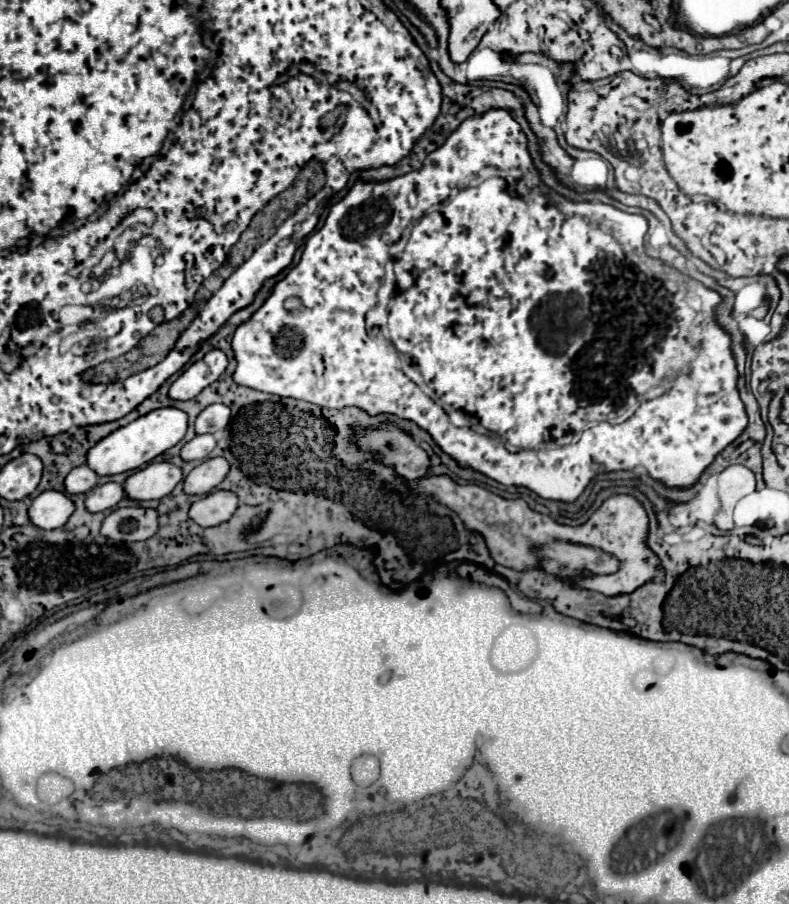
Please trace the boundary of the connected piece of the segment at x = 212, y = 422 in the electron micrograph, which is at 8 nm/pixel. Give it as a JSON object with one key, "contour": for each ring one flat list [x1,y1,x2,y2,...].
{"contour":[[224,403,208,405,196,419,196,433,216,433,224,429,230,421,232,411]]}

